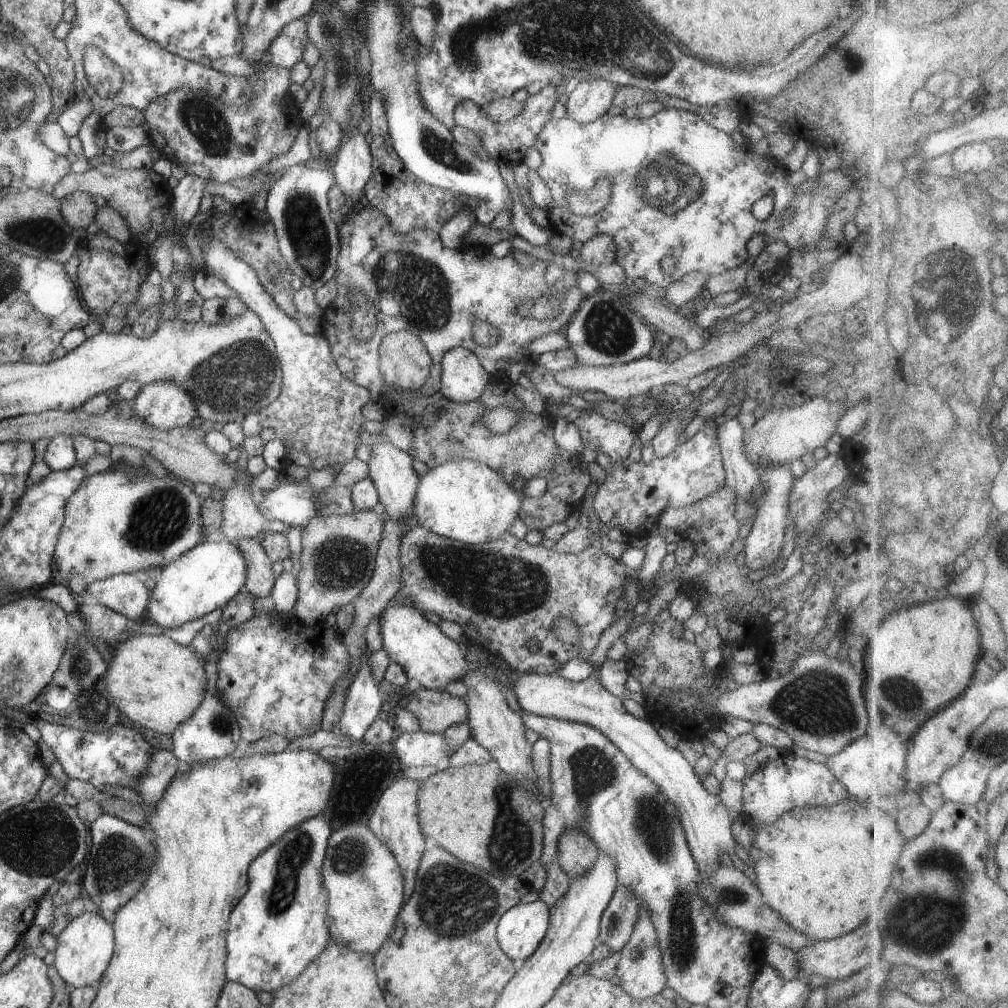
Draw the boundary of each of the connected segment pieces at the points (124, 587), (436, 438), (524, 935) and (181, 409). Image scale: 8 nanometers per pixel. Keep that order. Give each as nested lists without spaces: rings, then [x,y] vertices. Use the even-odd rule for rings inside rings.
[[[120,573],[91,582],[86,591],[96,597],[100,605],[123,614],[141,625],[147,622],[146,609],[150,591],[137,573]]]
[[[489,382],[480,398],[469,403],[457,403],[448,400],[442,394],[429,397],[413,397],[414,404],[402,404],[400,412],[410,412],[413,416],[413,438],[415,444],[411,449],[412,458],[421,460],[430,469],[450,461],[470,459],[492,470],[498,471],[509,485],[519,493],[525,489],[526,482],[534,477],[547,480],[547,489],[540,497],[524,496],[519,519],[528,529],[543,531],[552,524],[564,522],[566,518],[576,513],[583,506],[582,499],[586,488],[591,482],[589,474],[583,472],[585,465],[582,456],[573,455],[562,450],[553,437],[554,419],[546,416],[536,416],[524,408],[524,403],[517,397],[517,386],[508,384],[494,384]],[[504,405],[520,411],[520,420],[511,428],[510,432],[496,434],[483,423],[483,415],[488,409]],[[428,406],[437,408],[438,418],[429,426],[422,423],[422,414]]]
[[[540,899],[509,908],[497,924],[497,941],[513,961],[526,960],[542,942],[549,927],[550,909]]]
[[[170,381],[142,386],[131,401],[131,409],[146,426],[160,430],[189,425],[197,416],[197,408],[190,395]]]

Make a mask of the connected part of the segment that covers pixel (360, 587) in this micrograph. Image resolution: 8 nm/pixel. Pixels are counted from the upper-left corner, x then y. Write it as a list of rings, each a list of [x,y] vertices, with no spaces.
[[[376,509],[309,520],[301,534],[301,572],[296,577],[299,593],[292,612],[294,620],[307,625],[325,620],[336,606],[353,602],[366,588],[376,566],[384,523]]]

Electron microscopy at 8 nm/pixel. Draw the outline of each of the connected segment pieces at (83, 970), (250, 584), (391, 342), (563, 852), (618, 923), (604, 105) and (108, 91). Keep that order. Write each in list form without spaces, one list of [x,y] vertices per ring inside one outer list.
[[[88,908],[81,915],[74,917],[57,936],[57,948],[53,964],[62,980],[73,988],[98,988],[99,980],[110,964],[114,949],[113,923],[109,923],[104,916]]]
[[[257,538],[236,541],[247,562],[247,579],[244,591],[258,599],[271,596],[275,583],[273,562]]]
[[[402,329],[384,335],[377,353],[381,376],[386,384],[412,392],[426,384],[433,358],[416,333]]]
[[[570,830],[564,831],[559,838],[556,862],[572,880],[589,871],[599,855],[599,848],[589,836]]]
[[[618,886],[606,905],[599,924],[599,941],[614,953],[621,951],[638,920],[640,900],[626,887]]]
[[[604,79],[580,81],[565,104],[566,117],[577,123],[594,122],[613,105],[617,85]]]
[[[87,46],[83,54],[83,69],[90,86],[100,98],[111,99],[121,87],[121,75],[118,65],[105,55],[102,49]]]

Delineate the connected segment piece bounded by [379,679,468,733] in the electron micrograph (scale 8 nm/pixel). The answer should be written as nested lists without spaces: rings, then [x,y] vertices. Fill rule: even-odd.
[[[382,679],[379,689],[386,699],[393,699],[398,705],[408,709],[419,720],[419,728],[423,731],[443,733],[449,726],[467,721],[465,699],[446,691],[433,691],[412,685],[408,683],[399,687]]]

